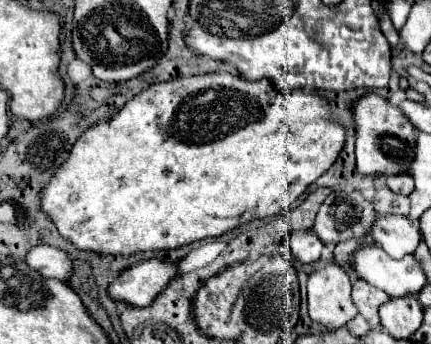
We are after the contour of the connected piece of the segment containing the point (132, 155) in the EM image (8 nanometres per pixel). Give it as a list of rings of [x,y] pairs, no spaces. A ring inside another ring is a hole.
[[[204,73],[192,77],[178,77],[166,83],[154,83],[134,99],[130,99],[110,121],[90,127],[72,147],[68,161],[56,171],[54,179],[42,191],[42,209],[50,215],[58,231],[68,237],[78,249],[90,249],[94,253],[112,253],[112,255],[134,255],[142,251],[164,251],[188,245],[204,237],[218,237],[254,217],[270,217],[282,211],[286,205],[294,203],[320,175],[324,175],[332,163],[338,159],[346,143],[344,127],[332,117],[330,103],[318,93],[278,93],[266,79],[248,81],[230,73]]]

